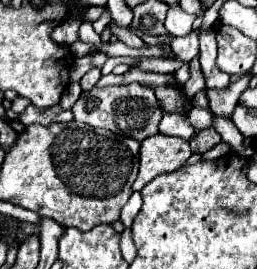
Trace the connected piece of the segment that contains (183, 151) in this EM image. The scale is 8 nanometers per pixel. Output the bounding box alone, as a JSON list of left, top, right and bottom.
[133,135,191,191]

